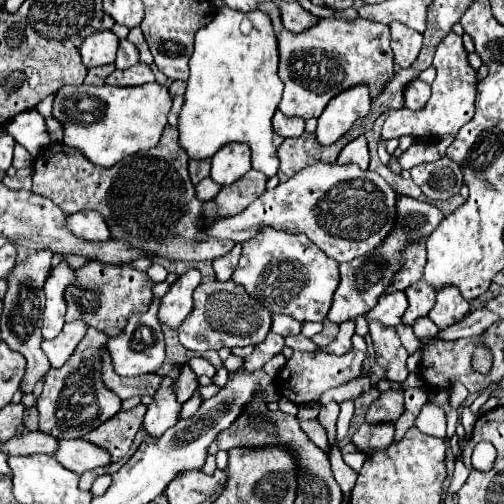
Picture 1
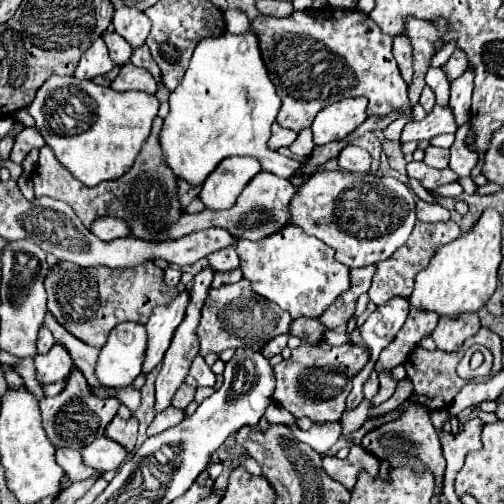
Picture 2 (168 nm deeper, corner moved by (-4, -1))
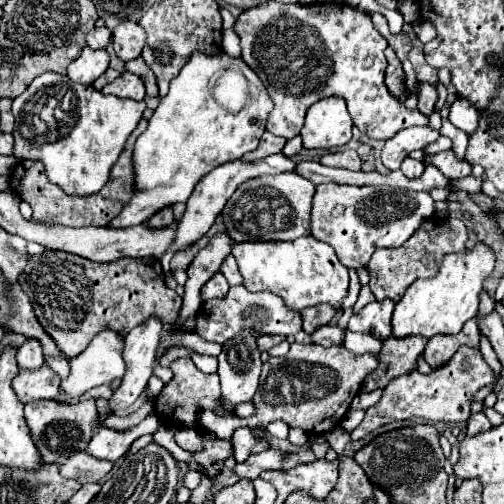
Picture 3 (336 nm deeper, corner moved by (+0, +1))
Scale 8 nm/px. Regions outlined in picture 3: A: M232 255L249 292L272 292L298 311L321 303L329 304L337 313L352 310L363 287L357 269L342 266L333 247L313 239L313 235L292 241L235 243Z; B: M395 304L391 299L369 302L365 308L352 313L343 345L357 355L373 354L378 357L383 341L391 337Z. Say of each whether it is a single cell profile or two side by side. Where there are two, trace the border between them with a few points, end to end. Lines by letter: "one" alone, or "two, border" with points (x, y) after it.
A: two, border (348, 269), (348, 288), (340, 304), (341, 310)
B: two, border (346, 331), (371, 334), (382, 341)

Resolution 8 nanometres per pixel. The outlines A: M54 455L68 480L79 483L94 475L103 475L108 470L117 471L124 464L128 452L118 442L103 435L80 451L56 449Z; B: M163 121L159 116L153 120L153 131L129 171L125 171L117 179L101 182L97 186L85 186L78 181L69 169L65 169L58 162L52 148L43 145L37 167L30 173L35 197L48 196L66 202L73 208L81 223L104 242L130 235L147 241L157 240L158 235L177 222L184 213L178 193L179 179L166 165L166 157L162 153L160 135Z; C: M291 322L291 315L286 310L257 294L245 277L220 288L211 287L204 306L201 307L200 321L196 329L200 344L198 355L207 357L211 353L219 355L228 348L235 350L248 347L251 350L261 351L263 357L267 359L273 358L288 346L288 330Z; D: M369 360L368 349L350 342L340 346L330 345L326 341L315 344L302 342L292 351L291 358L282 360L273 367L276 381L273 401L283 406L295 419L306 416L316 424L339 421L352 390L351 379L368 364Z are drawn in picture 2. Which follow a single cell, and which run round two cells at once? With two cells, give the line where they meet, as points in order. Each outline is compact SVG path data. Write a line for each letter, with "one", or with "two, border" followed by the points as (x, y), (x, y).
A: two, border (80, 451), (81, 460), (89, 467), (96, 469), (100, 474)
B: two, border (90, 228), (89, 226), (97, 217), (109, 215), (125, 221), (131, 234)
C: two, border (287, 333), (276, 335), (261, 350)
D: one

